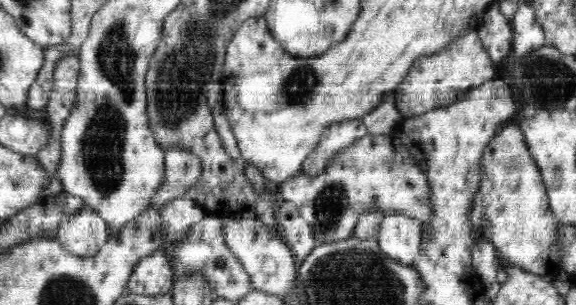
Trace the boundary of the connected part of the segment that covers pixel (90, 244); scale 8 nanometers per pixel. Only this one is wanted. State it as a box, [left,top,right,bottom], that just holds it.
[56,207,108,257]

